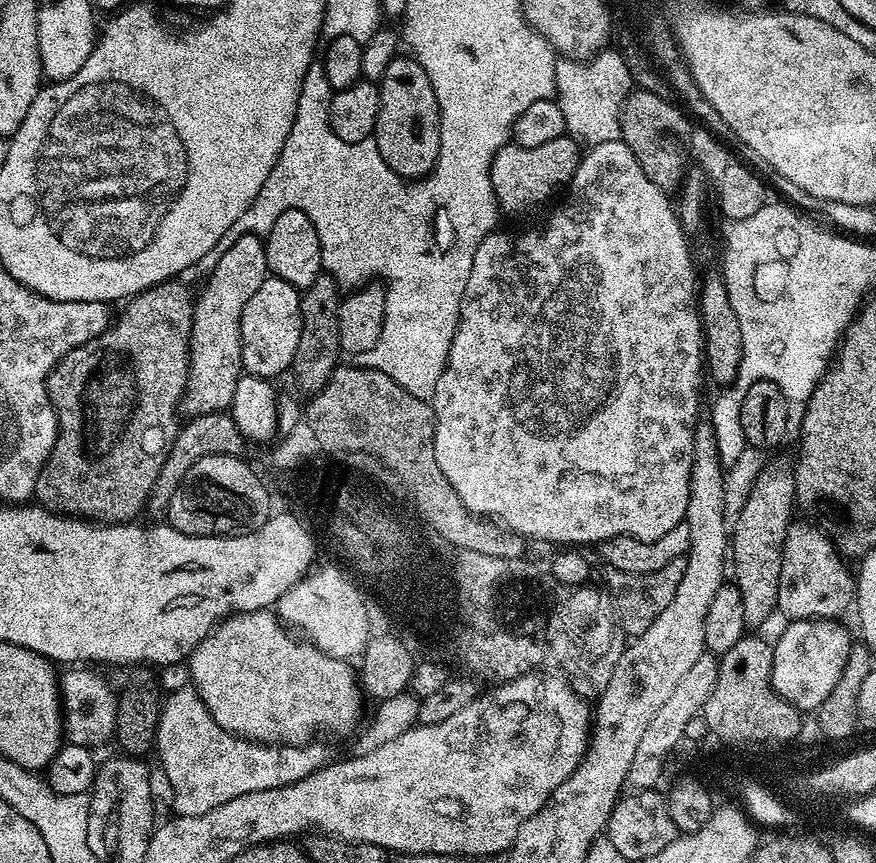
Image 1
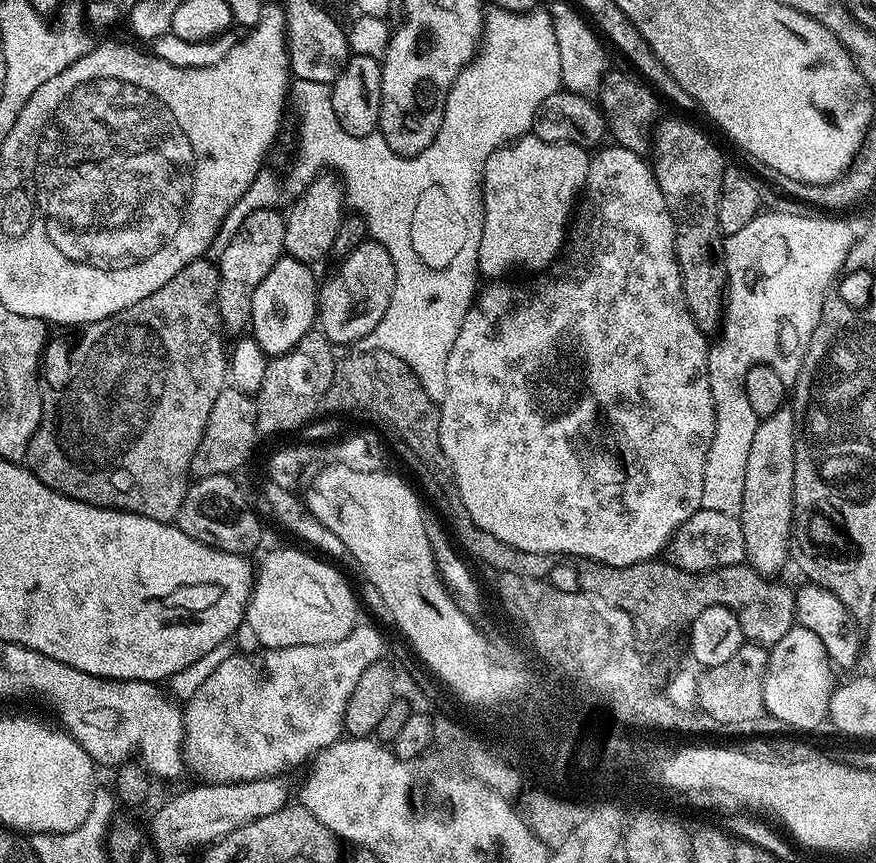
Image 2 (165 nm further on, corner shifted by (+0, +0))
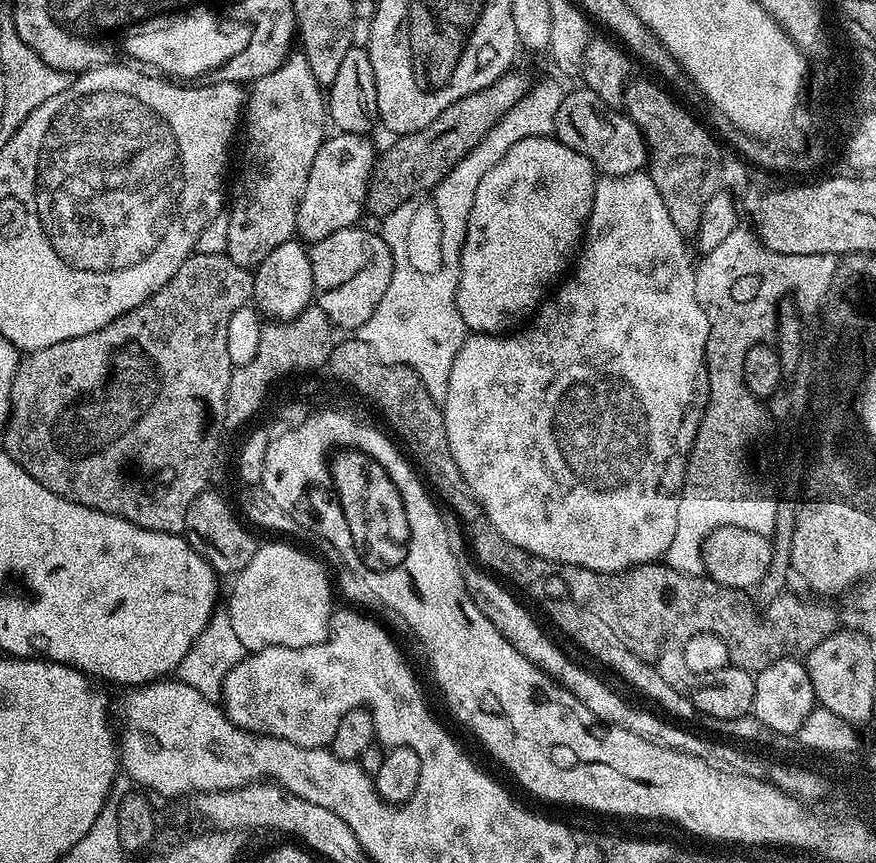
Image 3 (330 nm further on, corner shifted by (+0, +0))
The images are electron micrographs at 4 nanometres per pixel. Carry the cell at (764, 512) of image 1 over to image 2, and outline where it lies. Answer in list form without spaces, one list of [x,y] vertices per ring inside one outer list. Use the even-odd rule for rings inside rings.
[[[791,407],[779,408],[756,425],[750,455],[746,457],[746,486],[738,519],[745,539],[746,563],[758,574],[779,577],[789,563],[792,499],[794,498],[795,421]]]

